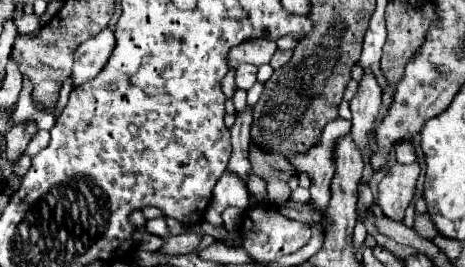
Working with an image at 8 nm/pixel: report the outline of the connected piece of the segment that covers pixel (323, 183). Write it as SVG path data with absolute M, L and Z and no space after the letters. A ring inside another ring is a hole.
M336 118L328 122L328 126L322 132L320 144L306 154L290 154L288 160L298 172L306 172L312 180L310 186L310 204L312 210L320 212L322 220L318 222L322 228L326 228L326 210L330 200L330 178L334 176L334 144L336 138L350 132L350 120Z

